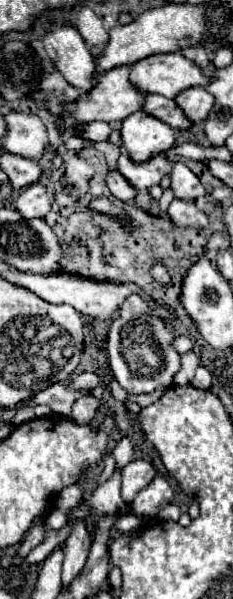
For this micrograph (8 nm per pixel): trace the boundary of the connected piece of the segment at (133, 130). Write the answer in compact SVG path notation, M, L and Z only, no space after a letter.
M142 111L132 113L122 121L122 147L134 163L146 163L154 155L168 151L176 141L176 131L156 117Z

